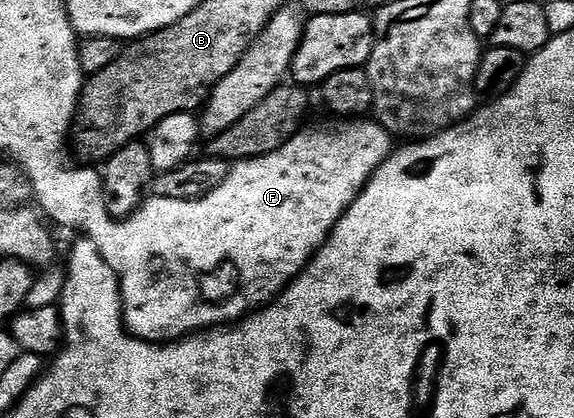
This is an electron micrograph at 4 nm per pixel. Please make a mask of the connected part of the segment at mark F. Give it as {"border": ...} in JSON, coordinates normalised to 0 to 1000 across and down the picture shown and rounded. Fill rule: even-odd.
{"border":[[[629,280],[618,289],[594,292],[591,297],[594,304],[578,304],[573,313],[524,311],[510,323],[505,337],[498,337],[484,356],[477,356],[477,366],[463,366],[441,380],[420,380],[406,388],[394,433],[387,433],[387,443],[380,443],[380,452],[373,452],[364,467],[324,481],[265,467],[253,474],[246,483],[244,498],[218,526],[204,524],[202,517],[188,507],[181,433],[176,411],[167,404],[153,404],[160,409],[134,404],[125,419],[111,419],[111,428],[105,428],[105,467],[77,467],[77,447],[70,447],[70,459],[59,469],[59,476],[68,502],[92,536],[98,531],[105,543],[141,543],[146,550],[141,555],[152,569],[160,572],[164,586],[171,586],[171,605],[178,605],[185,634],[192,634],[192,644],[199,644],[202,665],[209,670],[209,715],[216,722],[216,778],[223,799],[232,801],[237,811],[253,811],[258,821],[296,821],[340,801],[343,792],[361,792],[364,782],[402,778],[423,763],[427,754],[439,751],[455,730],[472,725],[537,636],[537,627],[549,615],[552,600],[571,574],[573,557],[585,545],[585,531],[598,519],[603,500],[610,500],[615,481],[634,459],[636,443],[648,431],[648,416],[660,404],[662,390],[672,385],[672,376],[686,359],[686,328],[681,318],[660,294],[653,289],[639,294],[641,289],[639,282]]]}

